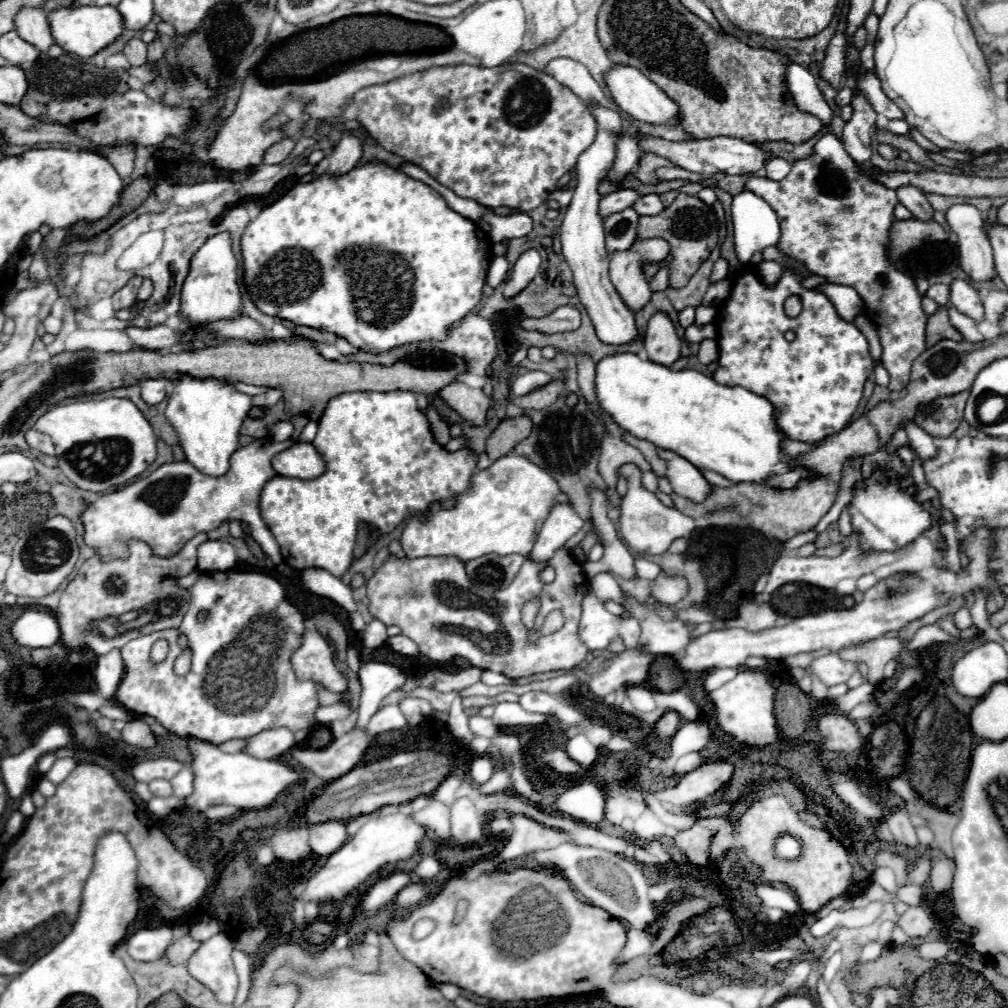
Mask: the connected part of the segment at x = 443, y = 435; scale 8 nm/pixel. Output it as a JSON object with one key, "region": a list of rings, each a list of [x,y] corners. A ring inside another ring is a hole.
{"region":[[[430,405],[428,409],[428,421],[430,421],[430,429],[432,429],[432,435],[436,439],[438,445],[446,447],[446,443],[450,441],[450,431],[448,431],[448,425],[440,419],[440,415],[434,411],[434,407]]]}

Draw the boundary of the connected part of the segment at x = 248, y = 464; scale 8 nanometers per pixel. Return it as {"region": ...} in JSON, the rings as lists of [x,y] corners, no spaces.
{"region":[[[254,439],[250,445],[232,453],[228,473],[220,477],[200,473],[190,461],[172,461],[160,465],[148,477],[142,477],[118,491],[100,495],[80,513],[80,521],[84,525],[84,543],[92,547],[102,561],[128,557],[128,543],[132,539],[148,543],[152,553],[158,557],[172,557],[194,535],[212,531],[226,521],[242,521],[250,525],[252,537],[262,545],[272,563],[280,565],[280,547],[260,515],[258,501],[262,487],[276,475],[272,469],[272,457],[290,445],[292,441],[278,443],[272,439]]]}

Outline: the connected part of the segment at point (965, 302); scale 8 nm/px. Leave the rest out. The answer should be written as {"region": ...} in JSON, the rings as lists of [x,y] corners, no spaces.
{"region":[[[954,279],[952,281],[952,285],[950,285],[950,301],[960,313],[972,317],[974,321],[984,319],[984,307],[982,307],[980,295],[966,279]]]}

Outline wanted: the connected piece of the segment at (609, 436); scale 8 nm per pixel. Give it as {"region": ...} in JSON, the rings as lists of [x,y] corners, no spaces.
{"region":[[[604,415],[604,423],[606,423],[606,435],[602,439],[602,453],[600,453],[600,473],[606,481],[608,489],[616,487],[616,469],[622,463],[638,463],[644,455],[628,445],[626,441],[622,441],[622,429],[608,417]]]}

